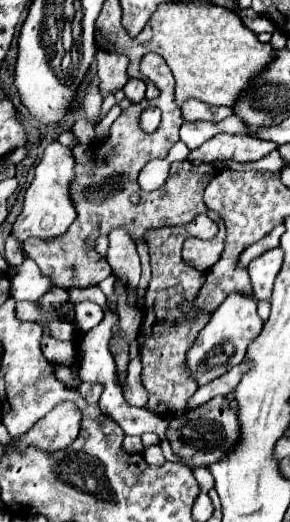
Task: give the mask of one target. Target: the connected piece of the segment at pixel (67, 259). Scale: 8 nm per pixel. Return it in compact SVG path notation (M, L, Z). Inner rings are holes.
M147 53L139 63L139 71L159 87L161 91L159 97L153 101L145 99L137 105L129 105L129 109L115 119L109 139L93 143L95 163L75 165L75 181L71 183L71 197L77 207L77 219L73 221L69 231L51 241L35 239L35 237L25 241L27 257L31 257L41 267L41 271L53 279L57 287L63 289L91 287L103 281L105 277L109 277L111 269L107 269L107 261L95 253L93 245L99 235L107 235L111 229L117 227L125 227L133 239L143 239L149 227L185 225L193 221L193 217L197 217L199 213L207 213L217 221L219 233L209 241L197 241L195 237L189 237L183 245L183 259L193 261L197 269L209 269L219 259L225 247L225 225L221 217L209 211L203 203L203 191L213 179L213 175L217 173L215 165L193 165L189 161L173 163L167 183L161 189L151 193L143 191L137 183L139 171L147 161L167 157L169 149L180 140L179 129L183 125L181 109L175 105L173 99L175 79L167 69L163 57L157 53ZM149 107L159 107L163 113L155 133L145 133L139 127L139 117Z

